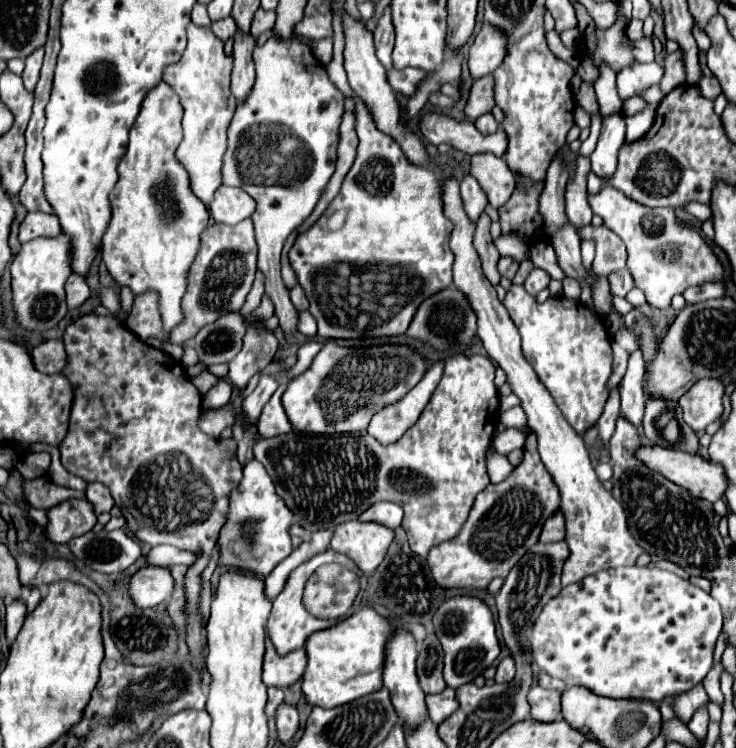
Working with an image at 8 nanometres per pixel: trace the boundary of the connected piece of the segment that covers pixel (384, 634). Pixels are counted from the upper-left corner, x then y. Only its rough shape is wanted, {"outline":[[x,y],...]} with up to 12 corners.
{"outline":[[374,608],[312,634],[302,692],[336,708],[380,690],[394,620]]}

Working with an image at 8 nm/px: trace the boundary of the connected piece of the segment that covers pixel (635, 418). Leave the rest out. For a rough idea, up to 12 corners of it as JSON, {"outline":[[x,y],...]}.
{"outline":[[634,352],[620,382],[620,414],[634,426],[644,416],[644,358]]}

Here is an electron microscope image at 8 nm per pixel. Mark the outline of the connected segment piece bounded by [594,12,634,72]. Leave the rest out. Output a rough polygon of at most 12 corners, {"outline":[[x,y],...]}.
{"outline":[[620,18],[598,34],[596,64],[612,70],[634,62]]}

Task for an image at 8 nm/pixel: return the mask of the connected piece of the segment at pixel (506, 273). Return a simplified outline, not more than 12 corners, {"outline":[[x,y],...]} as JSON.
{"outline":[[500,258],[498,270],[504,278],[514,278],[518,264],[514,258]]}

